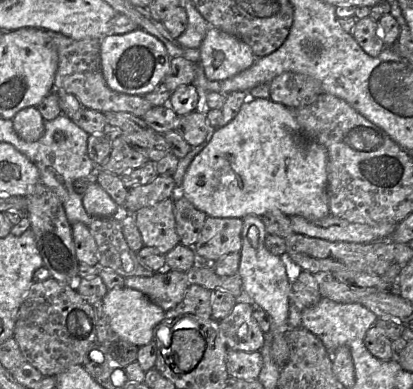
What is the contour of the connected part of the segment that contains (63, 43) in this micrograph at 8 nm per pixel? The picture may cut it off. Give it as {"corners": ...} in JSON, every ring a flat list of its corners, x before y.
{"corners":[[51,32,50,36,58,53,58,68,54,87,75,95,88,109,106,112,129,112,143,117,153,106,143,95,130,95,112,90,106,83,101,65,102,39,74,40,61,33]]}

